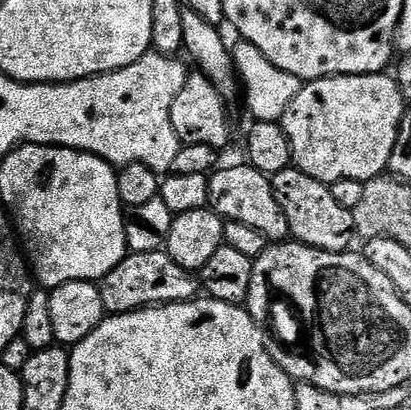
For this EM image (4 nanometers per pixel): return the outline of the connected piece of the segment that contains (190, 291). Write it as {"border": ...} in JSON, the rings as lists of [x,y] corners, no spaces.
{"border":[[[166,250],[154,251],[153,253],[129,253],[110,273],[103,278],[98,284],[99,292],[101,293],[101,301],[103,302],[103,310],[108,316],[112,315],[127,315],[131,311],[142,311],[145,307],[158,307],[165,303],[185,303],[189,299],[194,299],[200,294],[201,283],[198,278],[192,272],[186,271],[181,265],[177,265],[177,261],[173,261],[173,257],[167,255]]]}

